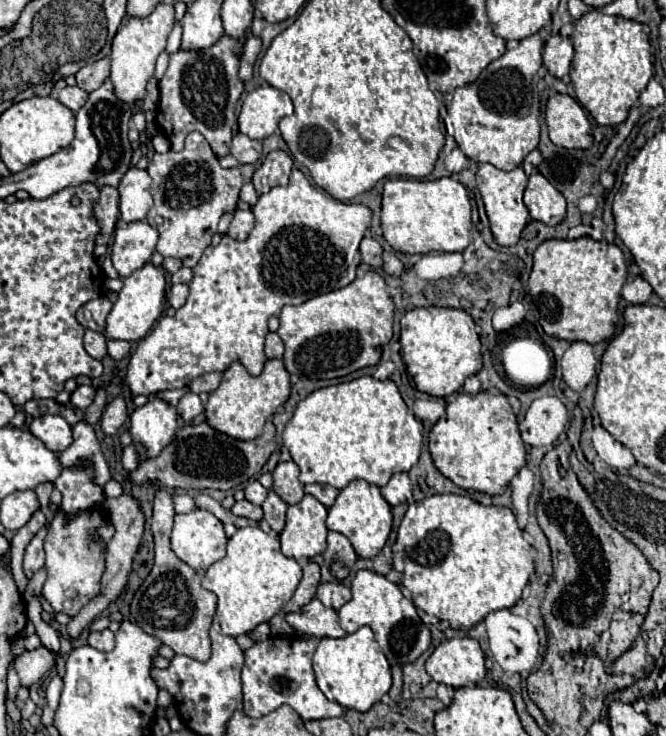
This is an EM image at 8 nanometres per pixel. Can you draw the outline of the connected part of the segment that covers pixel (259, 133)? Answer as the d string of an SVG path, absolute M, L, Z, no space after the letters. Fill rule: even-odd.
M263 84L247 94L239 112L239 132L247 134L253 140L263 140L277 130L277 124L283 116L293 114L291 98Z

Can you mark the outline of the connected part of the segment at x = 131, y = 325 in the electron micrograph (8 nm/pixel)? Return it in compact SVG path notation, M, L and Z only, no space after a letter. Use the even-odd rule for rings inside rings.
M147 262L143 268L127 276L123 280L119 300L113 304L111 314L107 316L105 336L111 340L129 340L129 342L141 340L151 330L155 320L161 316L161 310L165 306L165 288L167 288L167 282L165 282L163 270L153 266L151 262Z

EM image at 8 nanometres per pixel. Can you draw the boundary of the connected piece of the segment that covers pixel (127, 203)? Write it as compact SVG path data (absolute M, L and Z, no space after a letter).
M129 168L119 182L119 196L119 210L123 222L145 220L149 208L153 206L149 174L139 168Z

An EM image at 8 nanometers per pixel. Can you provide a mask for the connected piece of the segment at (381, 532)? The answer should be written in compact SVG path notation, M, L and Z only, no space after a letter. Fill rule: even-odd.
M353 480L349 486L345 486L339 492L335 504L329 508L327 528L347 536L359 558L373 558L381 552L381 548L385 546L385 542L391 534L391 528L393 528L391 506L381 496L377 486L373 486L365 480Z

